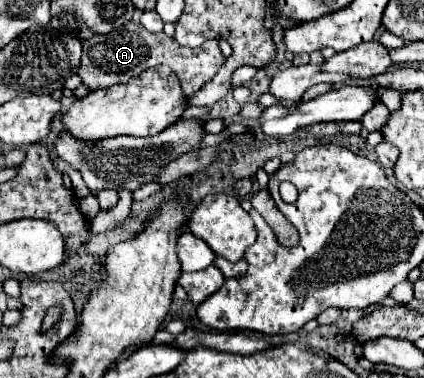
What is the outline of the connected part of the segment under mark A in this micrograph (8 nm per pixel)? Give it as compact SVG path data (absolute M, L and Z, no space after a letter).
M131 21L125 27L111 31L109 35L95 35L83 41L83 57L77 75L93 91L93 89L107 89L117 83L127 83L131 77L137 77L145 69L157 65L169 65L181 79L181 87L185 95L191 97L209 79L215 77L215 73L221 69L223 63L225 57L217 41L205 41L201 47L189 49L189 47L181 47L175 39L167 37L165 33L149 33L147 29L143 29L139 21Z

